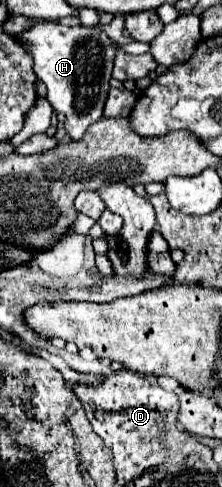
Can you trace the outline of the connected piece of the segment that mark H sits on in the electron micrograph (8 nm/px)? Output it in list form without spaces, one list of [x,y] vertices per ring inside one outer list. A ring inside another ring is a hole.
[[[31,18],[33,26],[23,30],[17,40],[19,44],[33,56],[35,64],[35,76],[47,86],[47,100],[53,106],[57,114],[65,116],[65,130],[73,138],[73,134],[85,134],[85,130],[103,118],[103,106],[109,92],[109,80],[111,80],[111,68],[115,58],[115,46],[111,44],[111,38],[103,32],[101,26],[87,28],[87,26],[63,26],[57,24],[57,20],[45,20],[45,18]]]

